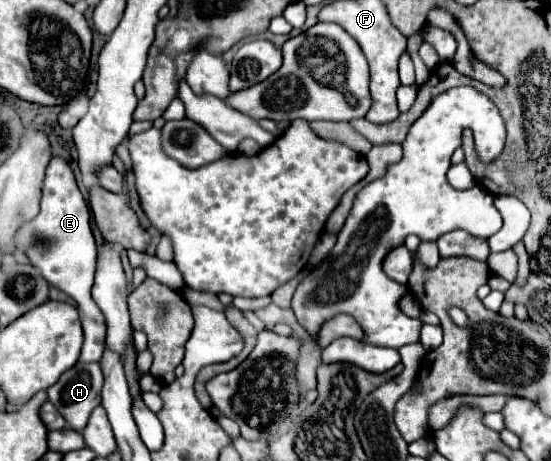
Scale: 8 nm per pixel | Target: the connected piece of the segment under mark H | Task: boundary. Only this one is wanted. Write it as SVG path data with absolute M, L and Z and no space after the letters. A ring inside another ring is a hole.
M76 364L48 388L48 400L68 420L68 428L82 432L90 412L100 404L102 390L100 364Z

